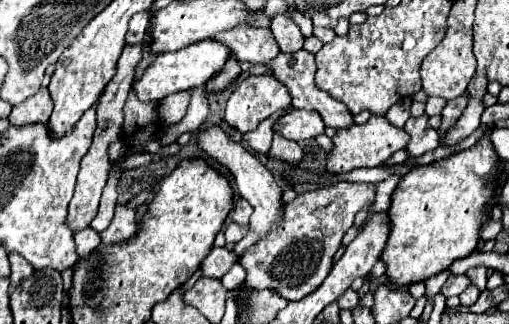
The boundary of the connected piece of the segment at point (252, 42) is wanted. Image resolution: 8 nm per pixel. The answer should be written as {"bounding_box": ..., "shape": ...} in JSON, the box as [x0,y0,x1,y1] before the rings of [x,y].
{"bounding_box":[211,23,279,65],"shape":[[[243,23],[239,27],[233,27],[231,31],[223,31],[223,35],[213,35],[211,39],[215,39],[217,43],[227,43],[227,47],[235,51],[235,57],[239,61],[265,65],[279,53],[271,29],[259,29]]]}

